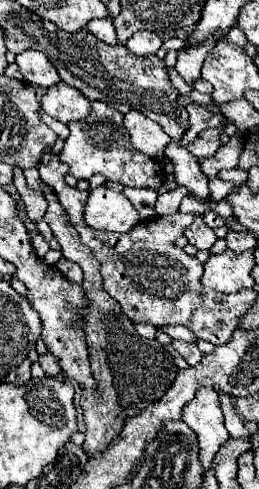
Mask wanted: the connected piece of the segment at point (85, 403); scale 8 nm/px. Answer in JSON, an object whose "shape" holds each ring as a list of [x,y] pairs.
{"shape":[[[53,192],[45,194],[49,208],[45,214],[45,222],[53,230],[53,236],[63,248],[63,256],[71,262],[77,262],[83,270],[83,288],[87,298],[87,308],[81,310],[83,316],[83,332],[85,342],[89,350],[89,364],[93,370],[93,378],[97,382],[97,390],[81,390],[81,410],[85,418],[85,442],[83,450],[89,458],[95,454],[101,454],[117,434],[121,434],[121,428],[127,418],[143,412],[149,404],[157,402],[165,390],[171,386],[171,382],[177,376],[175,362],[169,352],[163,350],[163,346],[157,340],[143,340],[137,332],[133,322],[121,312],[121,306],[103,290],[103,280],[99,272],[99,262],[91,254],[91,250],[79,240],[77,230],[69,224],[69,218],[61,204],[57,202],[57,196]]]}

